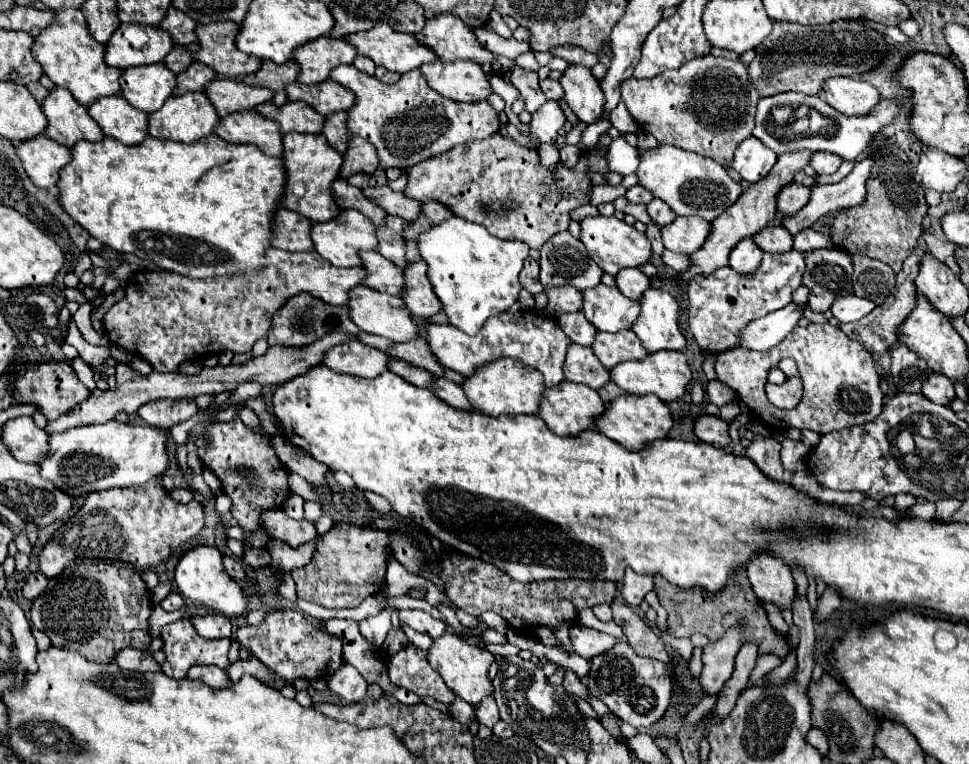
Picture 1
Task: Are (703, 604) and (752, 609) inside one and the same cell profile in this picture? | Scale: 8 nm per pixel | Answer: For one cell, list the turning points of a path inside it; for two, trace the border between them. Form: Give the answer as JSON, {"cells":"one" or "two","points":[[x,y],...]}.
{"cells":"one","points":[[727,607]]}

